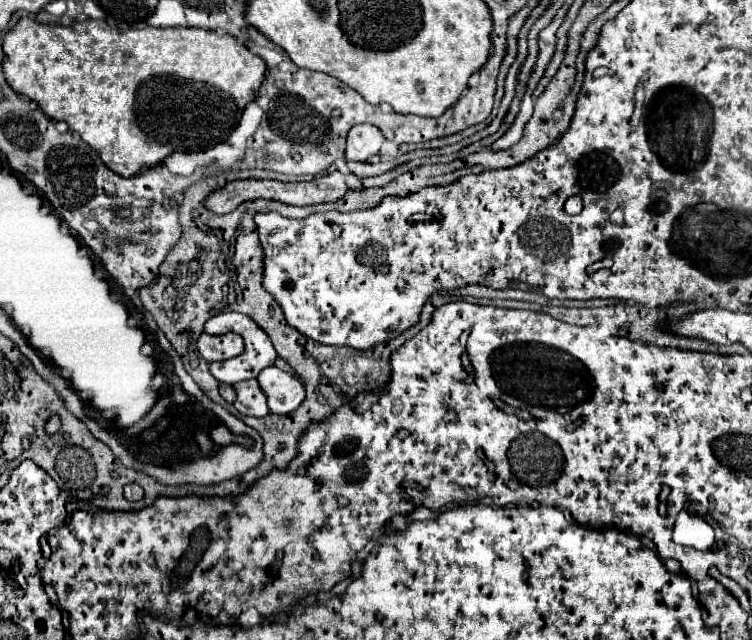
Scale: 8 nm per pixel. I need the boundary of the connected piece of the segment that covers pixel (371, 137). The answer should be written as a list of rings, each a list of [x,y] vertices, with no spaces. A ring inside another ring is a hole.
[[[362,123],[354,125],[348,131],[348,141],[346,141],[346,159],[348,161],[368,161],[370,157],[380,153],[380,145],[384,143],[384,135],[376,125]]]

